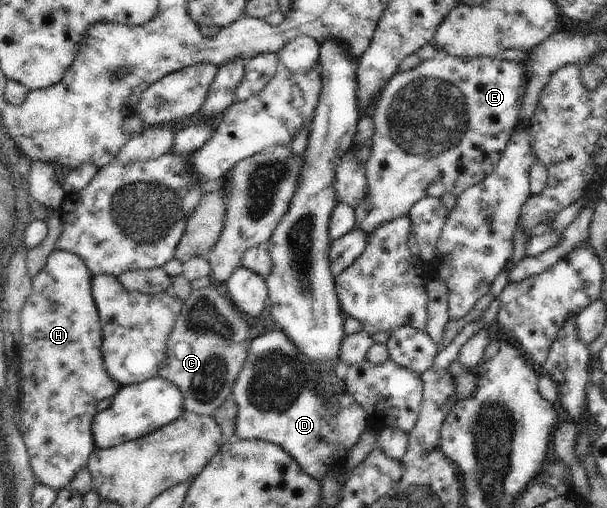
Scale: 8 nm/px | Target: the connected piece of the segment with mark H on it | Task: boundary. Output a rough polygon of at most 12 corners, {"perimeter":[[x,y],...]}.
{"perimeter":[[53,250],[21,310],[20,433],[67,488],[120,385],[93,275]]}

